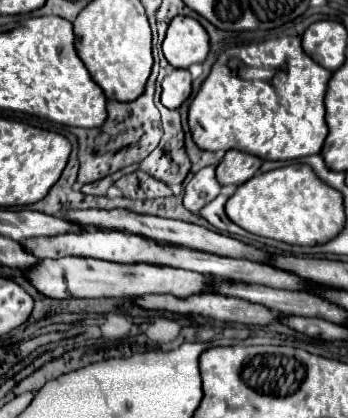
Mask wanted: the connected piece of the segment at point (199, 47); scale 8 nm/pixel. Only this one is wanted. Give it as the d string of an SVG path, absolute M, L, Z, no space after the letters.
M175 16L163 40L163 54L175 68L203 62L209 52L209 34L191 16Z

